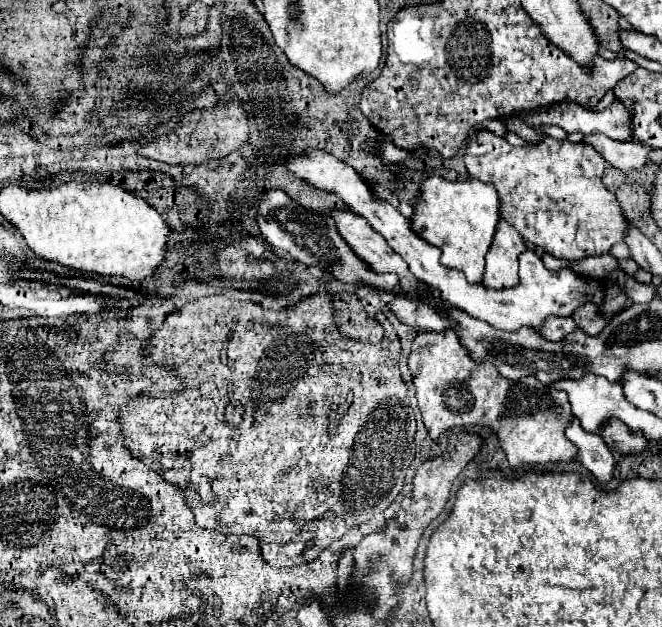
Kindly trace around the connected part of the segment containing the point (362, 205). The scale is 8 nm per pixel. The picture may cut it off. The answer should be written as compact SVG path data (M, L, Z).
M311 148L301 156L287 158L285 168L291 174L295 174L297 178L311 184L313 188L319 188L319 190L325 190L325 192L339 196L355 214L363 216L371 224L373 230L383 234L387 244L397 254L401 254L401 258L405 258L405 262L409 264L409 270L421 282L439 288L443 300L449 306L457 306L459 310L465 310L469 316L479 318L483 322L489 322L493 328L511 330L511 332L519 330L521 326L537 328L537 326L541 326L541 322L549 314L571 316L573 310L577 310L579 306L583 306L587 302L593 302L593 304L603 302L605 284L601 284L599 280L595 282L591 278L583 278L569 268L561 268L557 272L547 270L535 250L525 250L519 256L519 284L515 288L493 290L493 288L487 288L483 284L471 284L471 282L467 282L467 278L459 270L449 270L449 268L441 266L439 250L435 246L429 246L423 238L417 238L409 226L409 220L405 216L401 216L399 210L393 208L389 202L377 200L377 196L363 182L363 178L351 166L337 160L333 154Z

